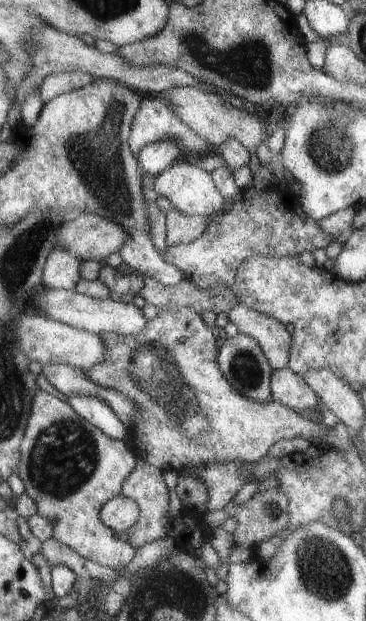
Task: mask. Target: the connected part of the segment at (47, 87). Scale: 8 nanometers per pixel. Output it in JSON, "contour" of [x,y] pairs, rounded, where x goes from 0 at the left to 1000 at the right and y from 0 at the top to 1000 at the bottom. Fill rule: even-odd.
{"contour":[[[183,114],[183,118],[134,118],[128,124],[117,124],[112,140],[107,140],[107,156],[117,163],[117,169],[172,150],[205,147],[216,140],[232,140],[254,130],[254,124],[243,118],[227,114]]]}

